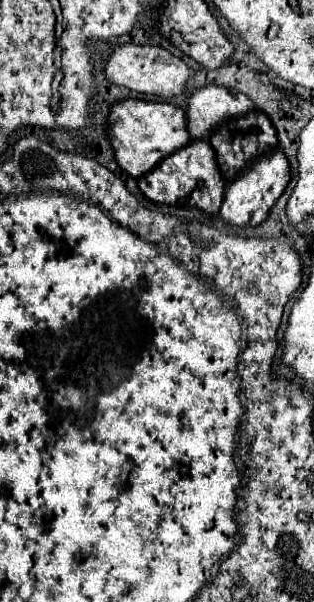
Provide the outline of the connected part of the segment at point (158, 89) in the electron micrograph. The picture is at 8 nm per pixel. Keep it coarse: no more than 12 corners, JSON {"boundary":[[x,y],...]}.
{"boundary":[[123,44],[105,74],[117,86],[173,98],[193,70],[159,46]]}

